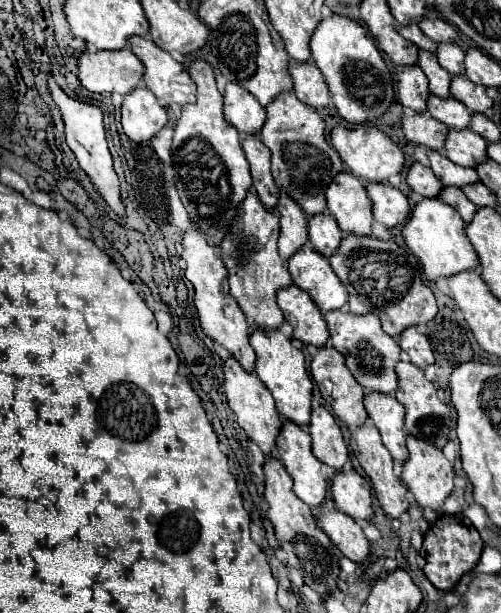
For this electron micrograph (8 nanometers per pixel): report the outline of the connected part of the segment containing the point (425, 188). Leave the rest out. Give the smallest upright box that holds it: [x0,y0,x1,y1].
[407,161,443,197]

